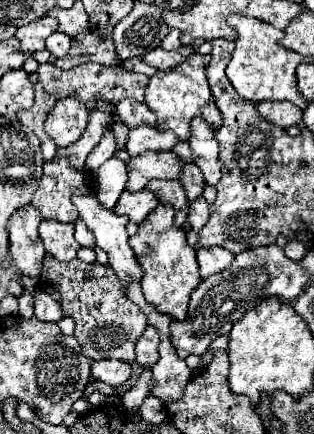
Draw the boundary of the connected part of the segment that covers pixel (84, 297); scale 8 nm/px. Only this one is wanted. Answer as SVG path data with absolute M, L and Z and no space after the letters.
M46 253L40 285L44 293L62 305L66 317L74 319L74 337L88 359L118 359L134 363L134 345L148 323L140 307L122 295L122 285L116 273L112 273L112 267L104 267L100 263L84 263L80 259L60 263L50 253Z

